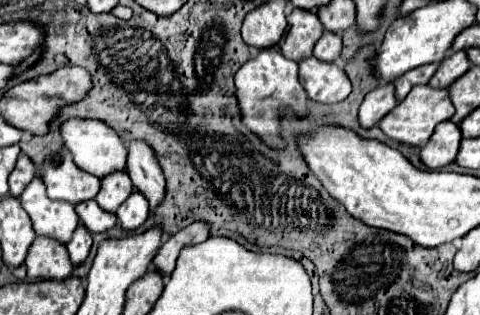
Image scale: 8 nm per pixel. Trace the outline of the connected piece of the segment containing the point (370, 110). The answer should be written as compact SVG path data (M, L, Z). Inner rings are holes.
M385 83L375 87L371 93L365 95L361 107L359 107L359 121L363 127L377 125L393 107L397 105L395 87L393 83Z

